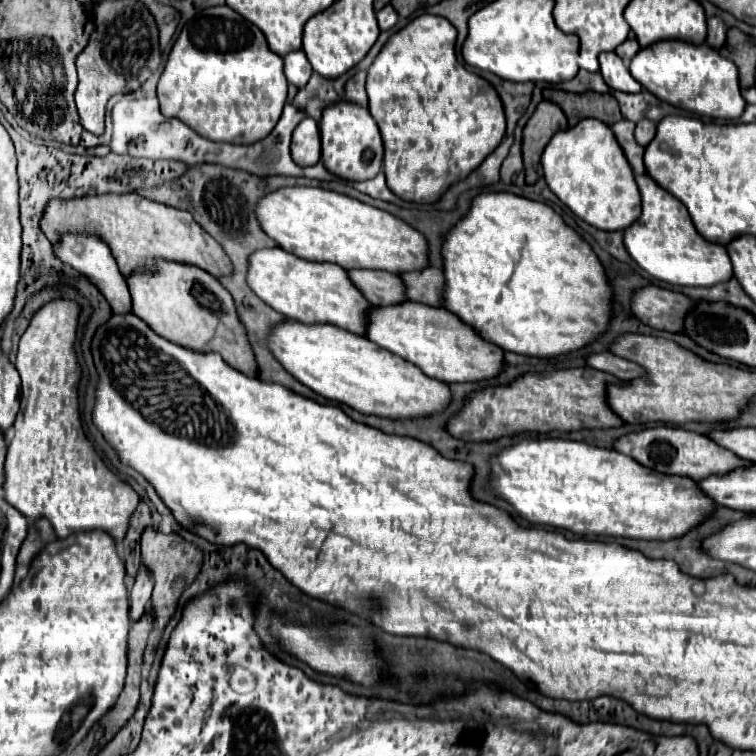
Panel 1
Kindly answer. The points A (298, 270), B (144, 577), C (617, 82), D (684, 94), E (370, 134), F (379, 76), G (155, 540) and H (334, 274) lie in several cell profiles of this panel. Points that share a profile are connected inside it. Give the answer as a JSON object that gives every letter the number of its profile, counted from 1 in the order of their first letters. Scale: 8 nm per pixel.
{"A":1,"B":2,"C":3,"D":4,"E":5,"F":6,"G":7,"H":1}

